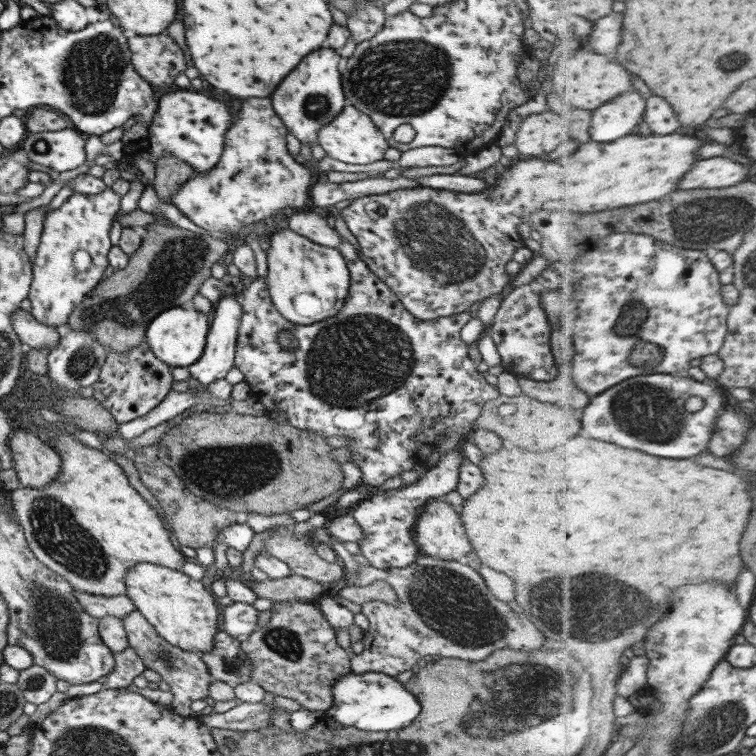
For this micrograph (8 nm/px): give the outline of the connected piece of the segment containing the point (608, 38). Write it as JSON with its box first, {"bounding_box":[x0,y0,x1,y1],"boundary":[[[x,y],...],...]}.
{"bounding_box":[583,14,624,52],"boundary":[[[610,14],[593,23],[593,32],[583,44],[596,52],[616,52],[622,44],[624,34],[624,14]]]}

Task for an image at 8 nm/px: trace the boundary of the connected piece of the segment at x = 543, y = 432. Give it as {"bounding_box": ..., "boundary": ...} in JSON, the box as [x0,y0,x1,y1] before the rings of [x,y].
{"bounding_box":[472,394,584,452],"boundary":[[[499,394],[498,398],[484,406],[480,417],[474,421],[472,429],[474,431],[486,429],[495,432],[504,440],[508,438],[510,442],[514,442],[526,450],[532,450],[532,452],[536,452],[536,448],[546,452],[546,448],[558,446],[560,442],[564,442],[564,438],[570,438],[570,442],[572,442],[572,438],[578,436],[582,430],[582,416],[584,416],[584,410],[556,408],[554,404],[538,402],[524,394],[513,397]]]}

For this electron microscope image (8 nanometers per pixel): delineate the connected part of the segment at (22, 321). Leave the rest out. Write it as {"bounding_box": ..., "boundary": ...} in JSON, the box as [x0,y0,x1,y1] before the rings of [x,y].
{"bounding_box":[11,306,64,352],"boundary":[[[21,306],[11,314],[11,323],[19,340],[29,349],[44,350],[46,348],[48,352],[52,352],[58,348],[58,341],[64,332],[59,328],[38,322],[31,315],[31,311],[25,311]]]}

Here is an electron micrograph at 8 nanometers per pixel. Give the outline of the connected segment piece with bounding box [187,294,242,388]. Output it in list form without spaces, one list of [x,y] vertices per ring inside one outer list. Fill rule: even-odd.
[[[235,294],[224,295],[217,302],[212,312],[212,323],[209,326],[203,354],[197,362],[187,367],[190,377],[196,379],[207,388],[212,382],[225,379],[228,372],[235,368],[236,337],[238,337],[242,316],[242,305],[237,301]]]

